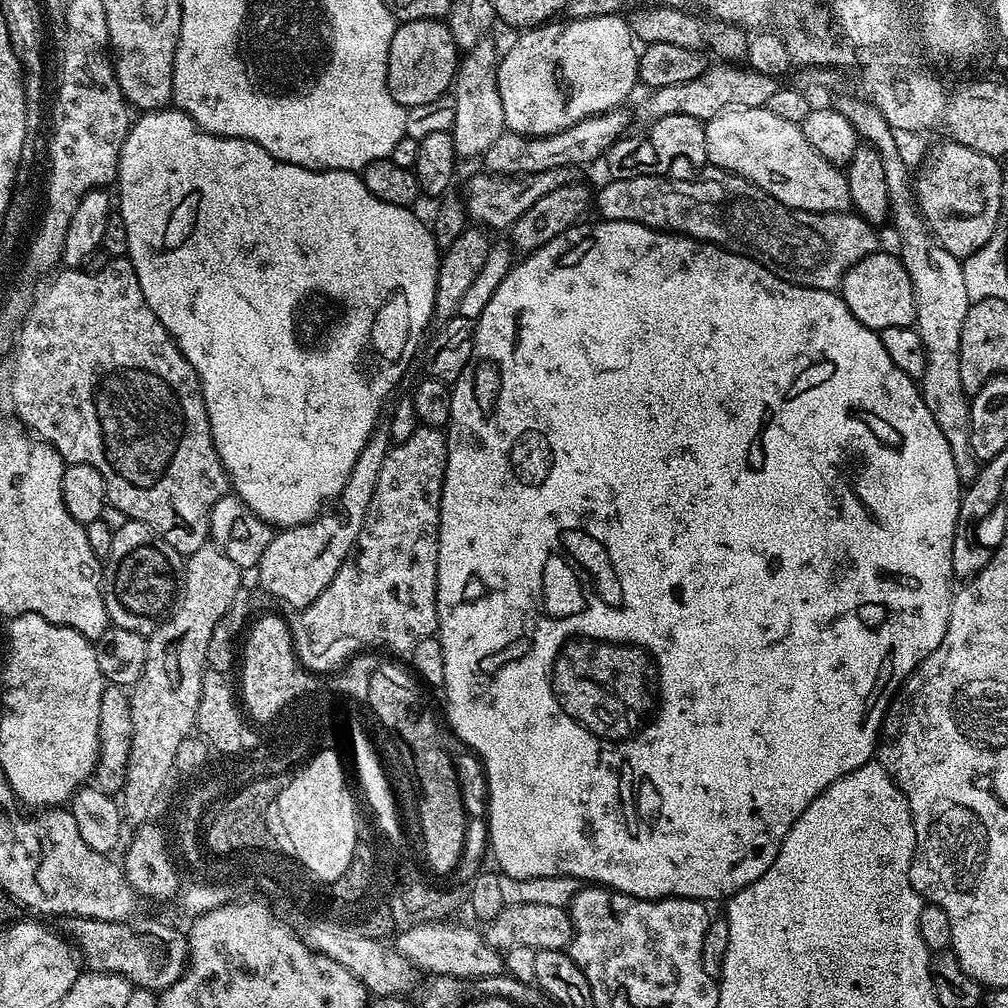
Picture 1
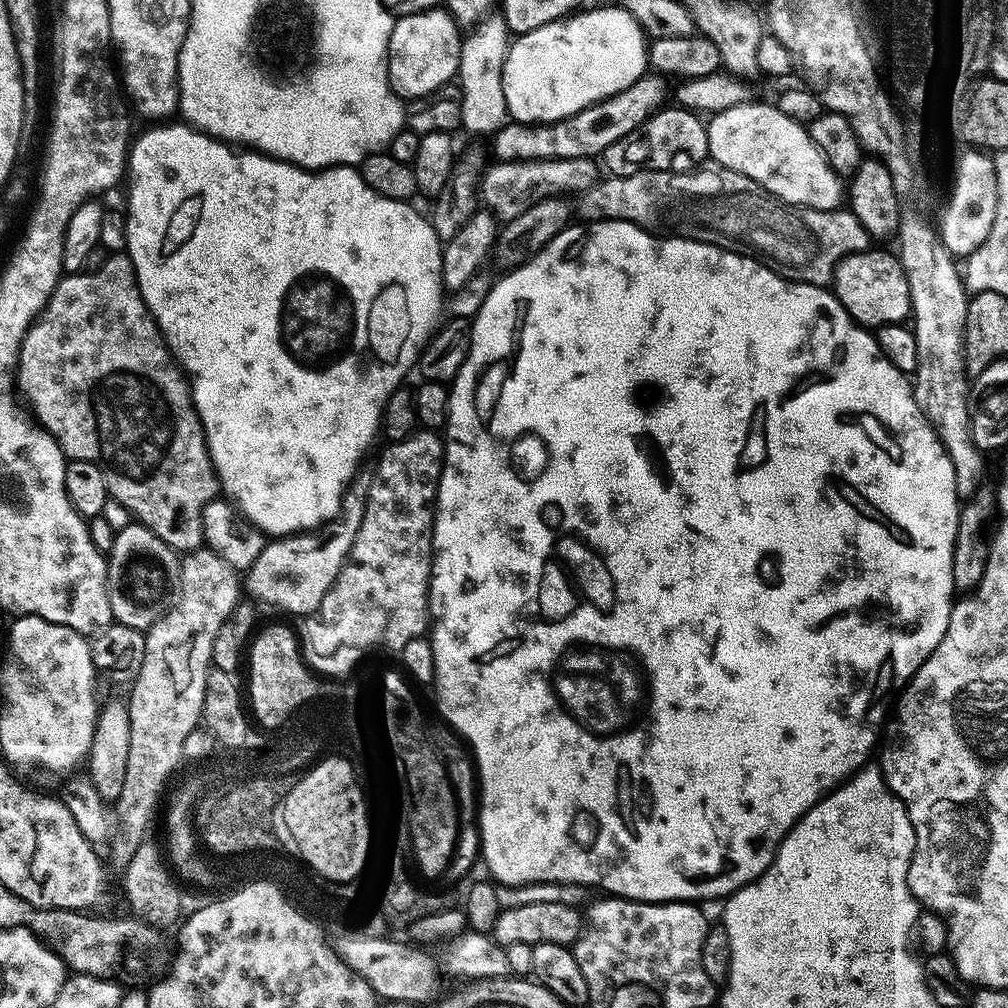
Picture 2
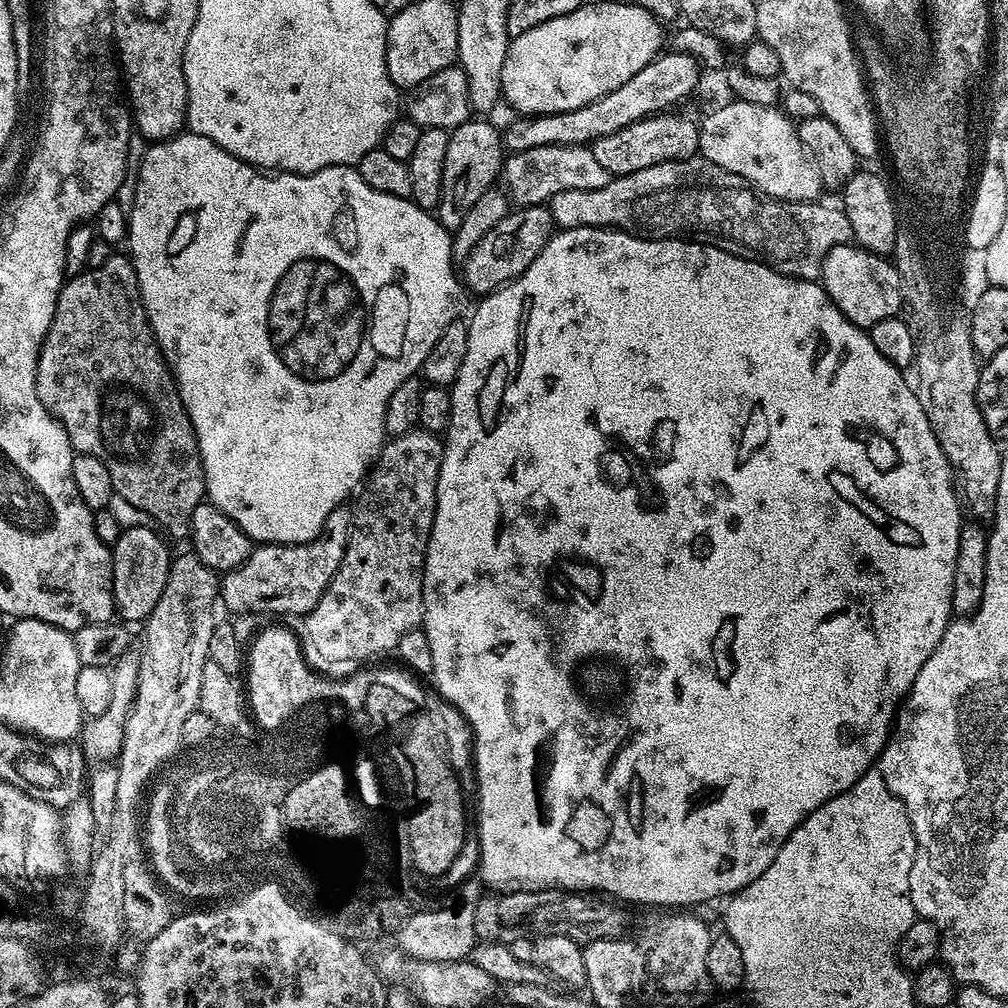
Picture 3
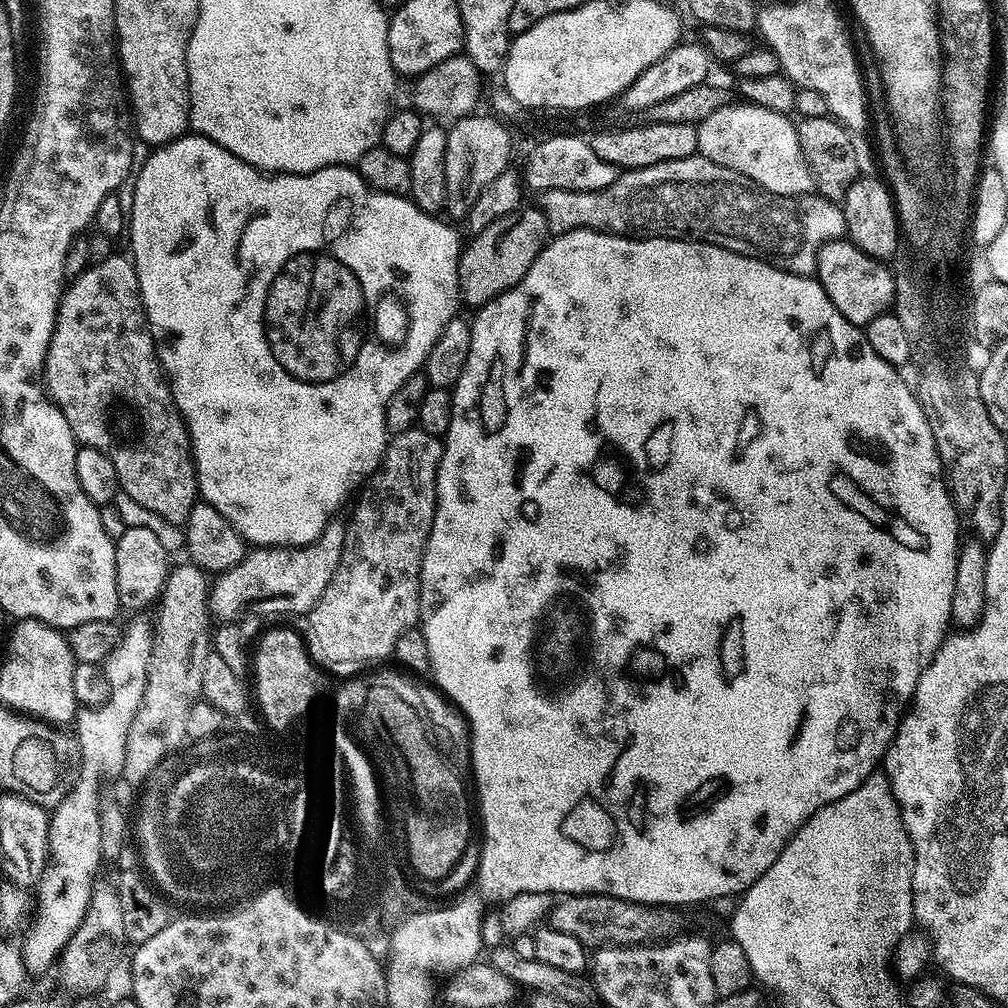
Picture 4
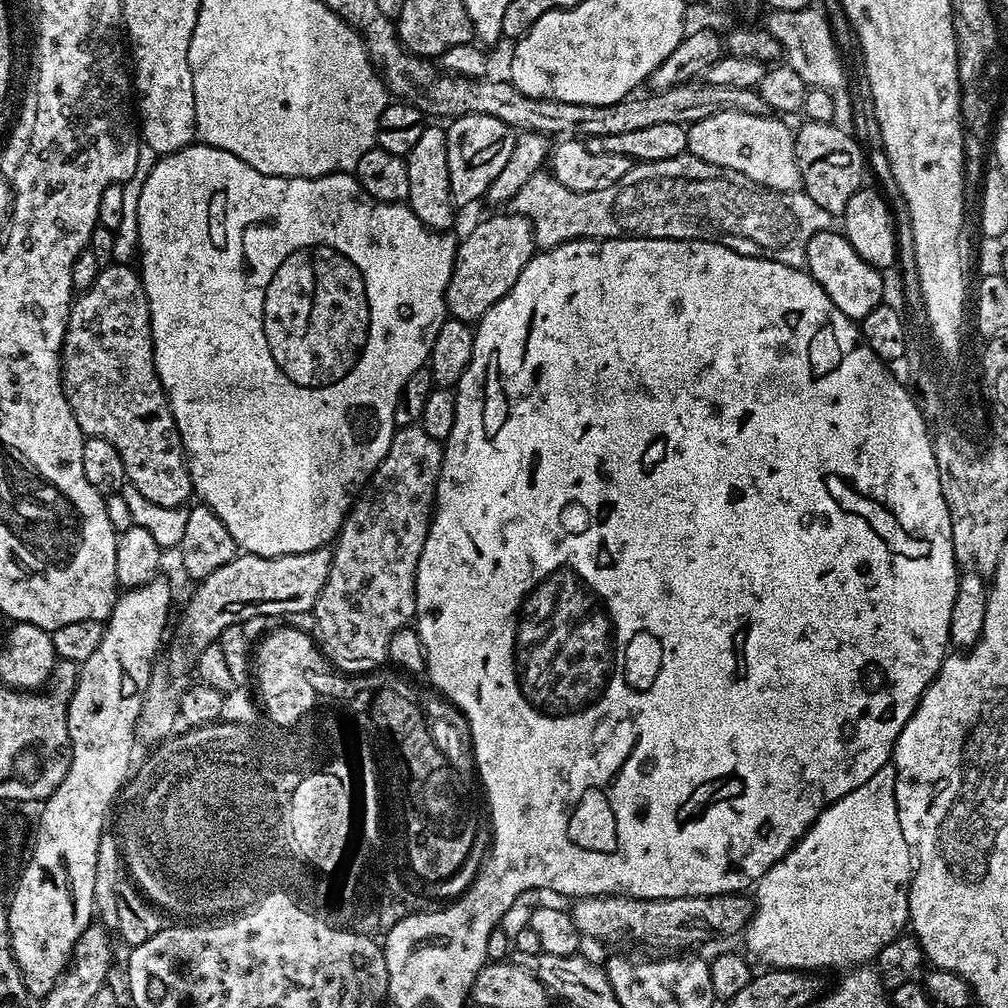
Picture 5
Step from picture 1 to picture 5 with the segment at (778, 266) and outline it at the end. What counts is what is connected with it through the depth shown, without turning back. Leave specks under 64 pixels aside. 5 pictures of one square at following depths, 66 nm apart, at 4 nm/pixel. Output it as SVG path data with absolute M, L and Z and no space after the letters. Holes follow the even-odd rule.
M685 154L678 158L659 160L653 164L647 162L637 163L618 182L614 182L612 188L608 188L610 194L618 194L618 200L610 198L606 202L614 202L610 206L616 207L616 218L618 226L604 226L604 222L596 222L596 195L586 192L586 204L578 198L578 220L576 224L566 224L562 218L566 210L564 206L570 206L570 200L574 200L574 190L570 186L564 186L553 178L551 171L541 170L533 174L530 182L526 182L526 200L532 202L532 210L536 210L536 216L540 210L546 210L546 218L532 224L537 249L547 250L557 248L558 242L554 240L537 240L538 238L570 238L572 240L618 240L627 238L629 240L708 240L713 246L729 248L734 250L738 256L760 256L762 259L782 266L790 266L794 270L800 270L807 265L806 246L810 246L810 238L819 232L827 232L833 227L833 213L822 210L810 194L802 190L794 192L783 192L766 187L765 184L754 182L746 178L746 174L738 174L738 170L730 170L722 166L714 166L705 160L699 160L697 156ZM546 206L546 208L542 208ZM564 210L564 212L562 212ZM550 214L556 214L556 224L550 222ZM544 222L548 228L544 228ZM550 232L550 234L544 234Z

